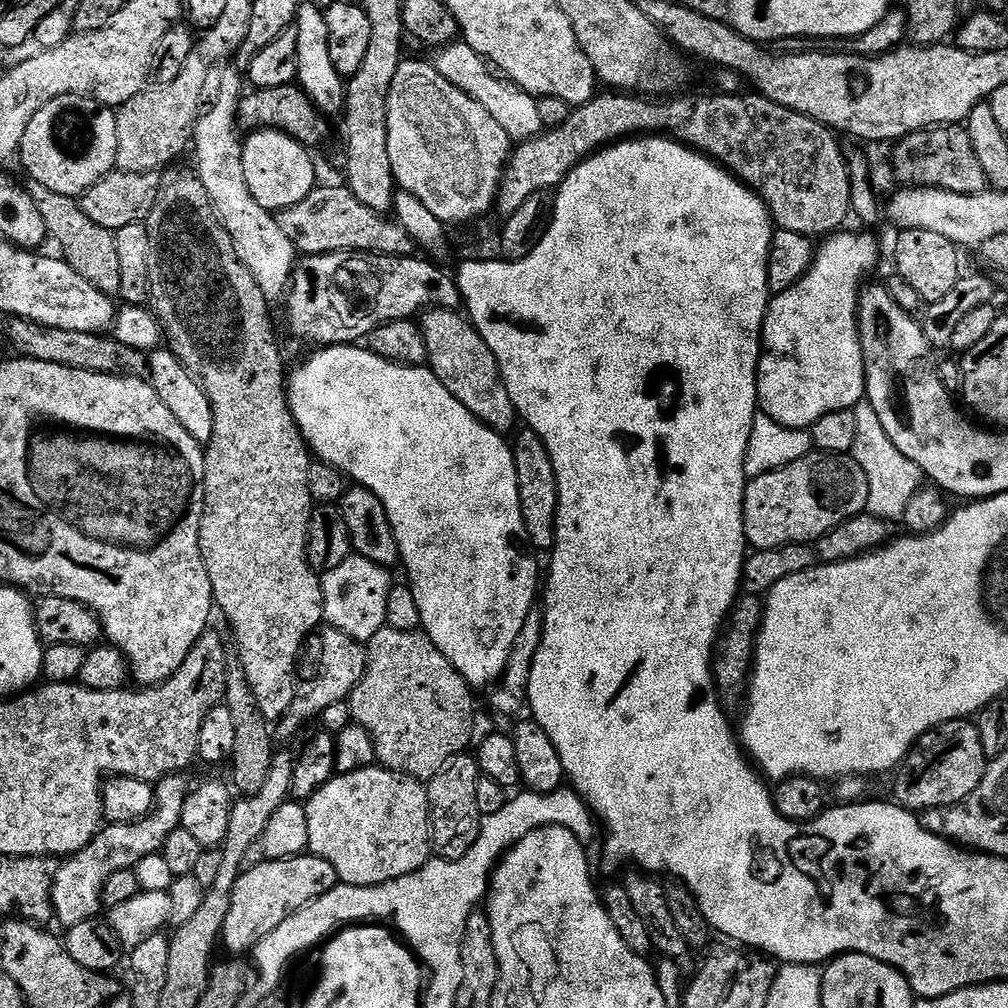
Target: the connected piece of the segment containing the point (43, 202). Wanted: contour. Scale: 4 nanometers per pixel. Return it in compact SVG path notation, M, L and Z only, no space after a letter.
M35 182L29 183L26 191L30 194L30 198L34 198L34 206L38 206L38 214L42 214L42 222L46 222L48 236L60 243L60 248L64 251L61 252L64 261L98 290L109 294L119 293L122 273L116 233L94 222L94 218L86 214L83 203L77 197L54 194L54 190L46 190L46 186Z

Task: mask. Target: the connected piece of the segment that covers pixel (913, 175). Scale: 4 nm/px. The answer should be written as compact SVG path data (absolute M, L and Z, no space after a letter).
M941 126L922 132L911 132L895 145L892 172L904 186L941 188L954 194L978 194L989 191L990 185L982 162L974 150L968 129L964 126Z

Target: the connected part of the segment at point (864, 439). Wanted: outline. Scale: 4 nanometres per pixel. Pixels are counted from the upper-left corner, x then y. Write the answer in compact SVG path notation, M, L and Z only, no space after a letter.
M863 400L856 405L853 412L857 419L857 433L850 454L862 466L862 470L866 471L867 482L870 484L867 515L877 516L889 522L903 521L910 500L922 487L921 470L890 441L890 436L883 429L877 411L871 403Z

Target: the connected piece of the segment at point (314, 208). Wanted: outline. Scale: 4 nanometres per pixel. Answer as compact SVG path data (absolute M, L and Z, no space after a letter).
M347 186L312 189L302 202L275 213L278 226L286 230L297 253L304 256L321 256L331 252L372 252L376 256L410 256L417 251L416 243L395 219L370 210L354 198Z

